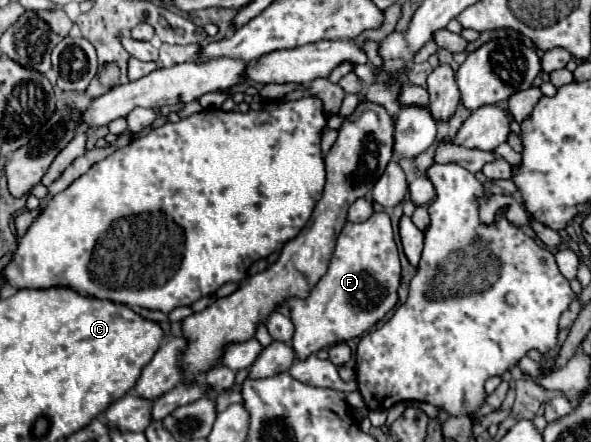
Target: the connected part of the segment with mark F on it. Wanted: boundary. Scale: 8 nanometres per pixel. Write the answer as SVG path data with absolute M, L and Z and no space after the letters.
M385 211L373 213L363 223L347 221L341 235L337 237L337 245L335 245L327 273L319 279L319 283L313 287L313 291L309 293L307 299L289 299L291 321L295 325L295 335L291 341L295 357L303 361L323 347L333 347L337 343L345 343L345 341L369 331L375 323L379 323L395 307L400 279L401 261L397 243L393 237L393 225L391 225L389 213L385 213Z

